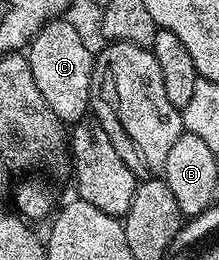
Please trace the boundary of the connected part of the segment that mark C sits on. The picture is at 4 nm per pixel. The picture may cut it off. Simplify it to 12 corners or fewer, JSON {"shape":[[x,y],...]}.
{"shape":[[59,17],[28,44],[36,89],[63,124],[87,118],[94,59]]}

